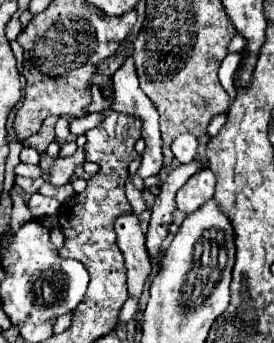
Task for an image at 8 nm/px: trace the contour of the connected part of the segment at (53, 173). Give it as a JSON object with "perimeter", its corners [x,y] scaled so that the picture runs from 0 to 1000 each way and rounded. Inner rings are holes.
{"perimeter":[[[281,434],[274,452],[259,458],[237,458],[237,464],[201,464],[193,487],[179,493],[179,534],[186,539],[237,539],[252,534],[259,510],[266,510],[266,493],[281,481],[303,481],[310,475],[310,452],[303,452],[303,434]]]}

